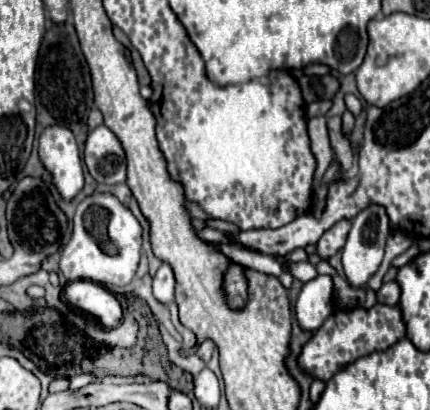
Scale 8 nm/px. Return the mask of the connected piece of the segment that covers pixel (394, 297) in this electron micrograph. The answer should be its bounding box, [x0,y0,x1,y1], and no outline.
[378,280,400,306]

